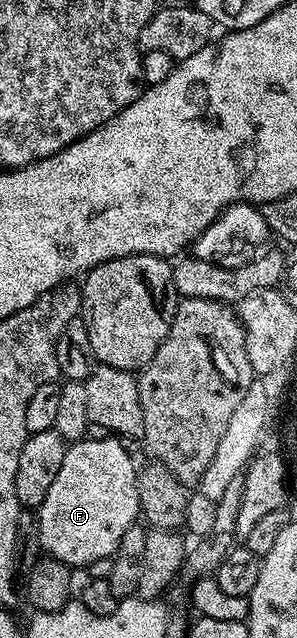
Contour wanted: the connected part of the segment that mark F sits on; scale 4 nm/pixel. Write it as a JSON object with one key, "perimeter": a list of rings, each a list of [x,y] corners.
{"perimeter":[[[85,437],[75,440],[71,445],[65,446],[64,456],[62,457],[62,465],[58,468],[58,474],[54,476],[54,482],[50,484],[50,493],[46,493],[46,501],[42,501],[38,508],[40,517],[40,546],[51,558],[62,561],[67,567],[73,569],[87,568],[89,563],[98,561],[99,558],[112,558],[118,549],[118,541],[122,541],[126,529],[130,529],[141,518],[140,502],[138,501],[138,463],[132,460],[132,455],[127,446],[121,440],[111,437],[96,437],[100,439],[92,439],[93,437]]]}

